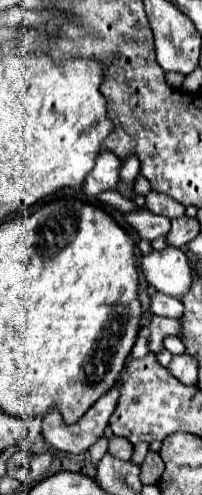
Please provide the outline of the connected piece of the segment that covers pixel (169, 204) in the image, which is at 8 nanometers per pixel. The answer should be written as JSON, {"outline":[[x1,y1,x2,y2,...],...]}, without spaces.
{"outline":[[149,192,145,196,147,200,147,210,159,216,167,216,167,218,181,218,185,216,185,206,181,206,179,202,175,202,173,198,161,194,161,192]]}

